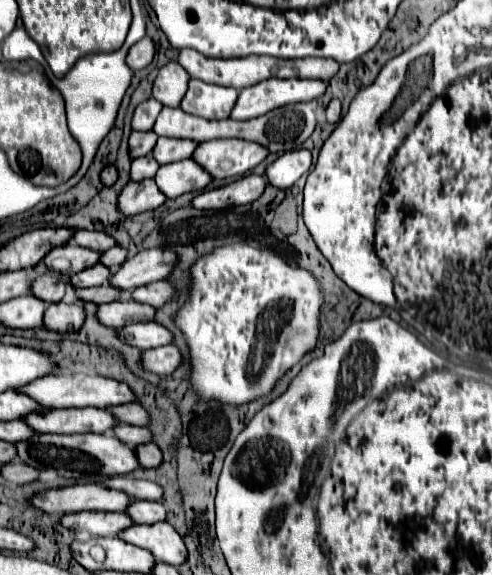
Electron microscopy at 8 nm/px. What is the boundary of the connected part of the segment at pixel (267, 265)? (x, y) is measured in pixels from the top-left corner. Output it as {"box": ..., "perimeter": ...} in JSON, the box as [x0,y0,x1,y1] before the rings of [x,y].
{"box":[173,244,325,406],"perimeter":[[[227,244],[197,258],[189,268],[189,276],[185,284],[187,300],[173,314],[173,322],[189,346],[189,390],[197,394],[199,402],[243,406],[263,398],[275,390],[285,372],[317,348],[319,314],[325,298],[313,272],[291,266],[283,256],[261,252],[247,244]]]}

